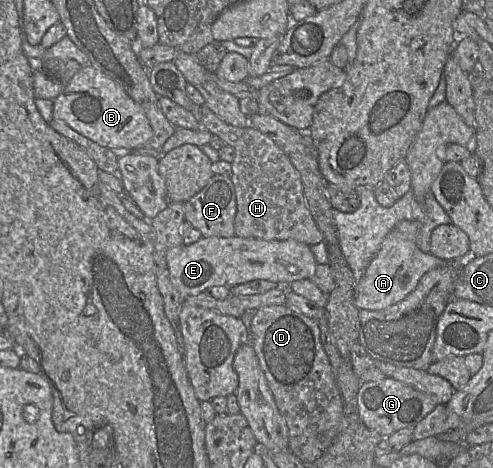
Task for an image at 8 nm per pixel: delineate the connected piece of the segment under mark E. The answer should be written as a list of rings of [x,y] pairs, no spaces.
[[[201,237],[190,244],[176,246],[166,254],[170,279],[176,289],[185,298],[204,292],[213,286],[228,288],[252,280],[268,280],[278,286],[289,286],[290,283],[310,279],[314,274],[317,261],[308,244],[287,240],[263,240],[232,237]]]

